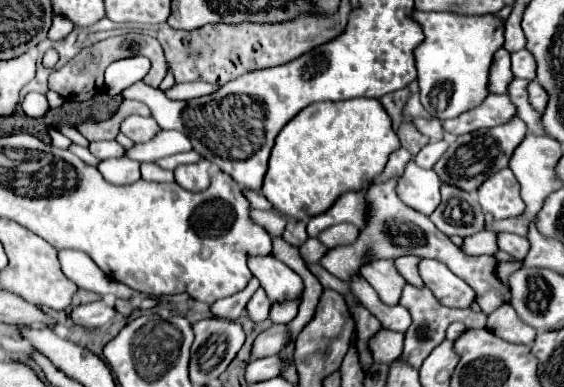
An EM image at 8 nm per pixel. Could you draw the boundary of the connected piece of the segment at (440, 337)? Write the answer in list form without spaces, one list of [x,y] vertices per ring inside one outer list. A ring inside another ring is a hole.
[[[406,286],[402,292],[402,306],[406,306],[412,314],[412,324],[404,334],[404,352],[400,356],[402,362],[406,362],[412,368],[420,368],[420,364],[424,362],[424,358],[438,346],[444,342],[444,332],[452,322],[464,322],[468,328],[474,328],[480,324],[480,316],[476,316],[476,312],[472,312],[470,308],[462,310],[462,308],[446,308],[442,306],[434,296],[426,294],[420,298],[420,288],[416,286]]]

